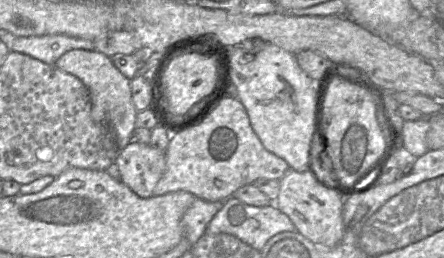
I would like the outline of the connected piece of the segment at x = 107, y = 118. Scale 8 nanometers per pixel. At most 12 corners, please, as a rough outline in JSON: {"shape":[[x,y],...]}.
{"shape":[[70,50],[55,66],[89,91],[118,151],[134,139],[131,80],[110,57]]}

